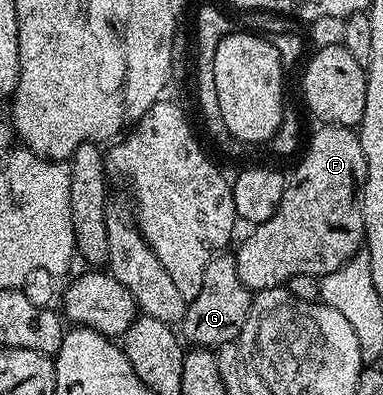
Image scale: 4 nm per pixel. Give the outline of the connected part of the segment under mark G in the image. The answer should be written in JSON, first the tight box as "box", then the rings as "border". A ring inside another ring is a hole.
{"box":[181,253,252,348],"border":[[[216,253],[209,260],[209,268],[205,268],[201,292],[197,292],[197,296],[188,301],[181,323],[182,341],[195,348],[218,348],[236,341],[249,316],[252,297],[252,291],[245,284],[241,284],[241,276],[237,276],[234,253]]]}

